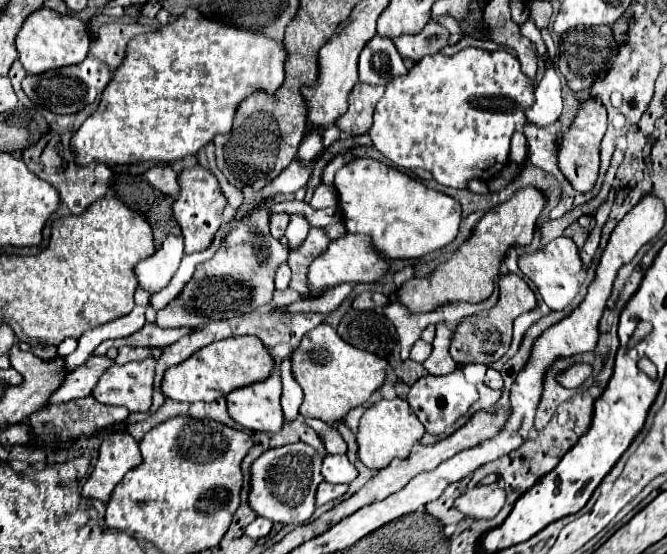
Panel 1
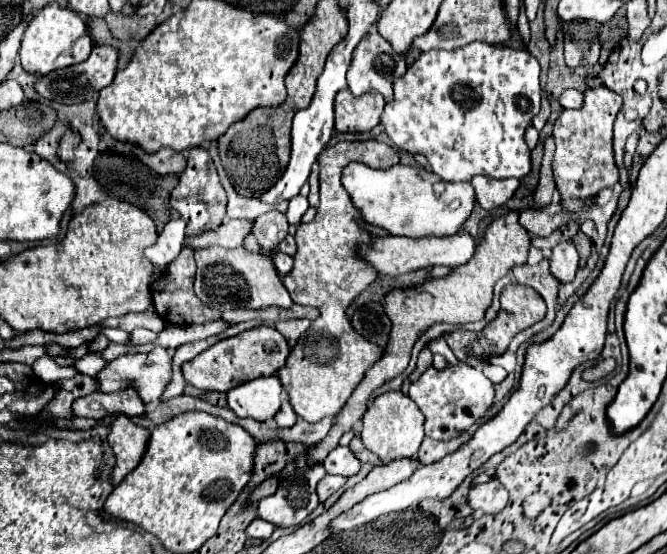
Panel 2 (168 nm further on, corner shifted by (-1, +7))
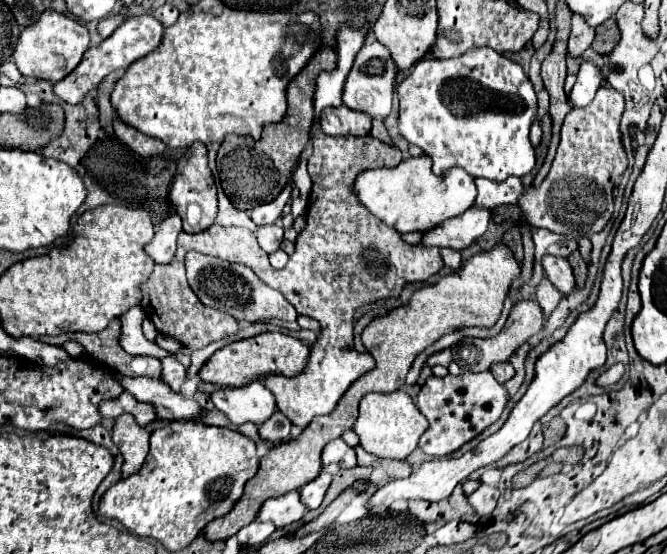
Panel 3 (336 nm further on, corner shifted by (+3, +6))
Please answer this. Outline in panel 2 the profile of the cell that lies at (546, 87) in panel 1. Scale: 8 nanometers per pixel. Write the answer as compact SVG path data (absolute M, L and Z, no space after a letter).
M566 89L558 101L564 109L580 109L582 107L582 93L574 91L574 89Z

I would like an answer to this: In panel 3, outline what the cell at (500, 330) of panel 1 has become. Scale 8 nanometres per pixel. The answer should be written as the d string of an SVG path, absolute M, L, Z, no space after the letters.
M520 300L512 306L506 328L502 328L500 334L496 334L494 338L464 338L458 344L454 344L450 350L454 354L454 362L462 370L482 372L482 370L488 370L490 364L494 362L506 362L526 340L536 336L542 330L542 326L544 326L544 314L542 314L540 304L536 300Z

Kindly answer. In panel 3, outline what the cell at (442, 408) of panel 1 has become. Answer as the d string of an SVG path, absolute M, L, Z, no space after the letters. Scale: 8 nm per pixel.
M466 372L460 376L430 376L418 394L418 408L430 422L430 428L420 438L420 448L428 456L448 456L456 452L460 446L476 438L484 428L494 424L506 404L510 394L504 384L500 384L492 372Z

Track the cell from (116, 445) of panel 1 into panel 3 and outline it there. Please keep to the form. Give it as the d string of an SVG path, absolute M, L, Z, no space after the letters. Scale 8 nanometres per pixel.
M122 414L116 418L114 430L112 430L112 440L118 442L118 448L124 456L124 466L122 466L122 476L128 478L130 474L138 472L140 466L144 464L148 456L148 440L150 432L142 426L136 424L132 414Z

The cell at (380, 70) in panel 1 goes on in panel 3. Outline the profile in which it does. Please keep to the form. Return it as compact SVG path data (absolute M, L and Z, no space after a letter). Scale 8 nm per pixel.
M370 42L360 48L356 54L354 66L344 82L344 94L342 104L368 114L370 118L386 118L392 108L392 86L394 86L394 60L390 58L390 52L380 42Z

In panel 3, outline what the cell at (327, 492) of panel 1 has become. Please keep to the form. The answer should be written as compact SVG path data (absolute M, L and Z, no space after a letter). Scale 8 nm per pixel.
M320 472L316 480L304 484L304 488L300 488L300 500L310 508L310 510L316 510L322 500L324 500L324 494L328 490L332 482L332 476L328 472Z

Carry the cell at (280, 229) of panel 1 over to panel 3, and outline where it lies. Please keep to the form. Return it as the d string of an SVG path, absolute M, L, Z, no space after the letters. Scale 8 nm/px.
M270 224L270 226L260 226L256 230L256 238L258 238L258 244L262 246L262 250L266 250L268 254L276 252L284 240L282 236L282 226L276 226L276 224Z

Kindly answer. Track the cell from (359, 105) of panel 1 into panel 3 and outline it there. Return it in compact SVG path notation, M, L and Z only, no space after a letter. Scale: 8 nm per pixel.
M346 106L328 108L320 116L320 130L330 136L366 136L370 128L372 120L366 114L360 114Z

